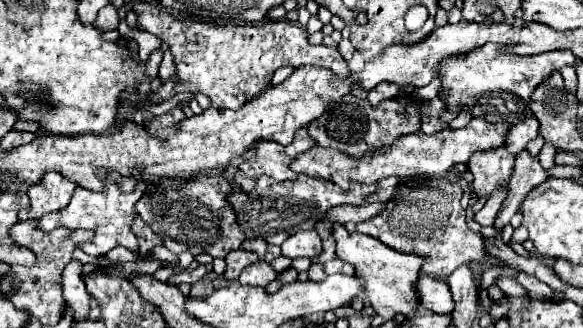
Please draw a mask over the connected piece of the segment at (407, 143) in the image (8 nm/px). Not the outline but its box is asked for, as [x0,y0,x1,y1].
[292,117,510,191]

